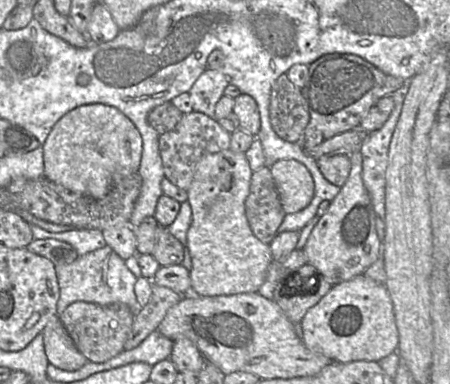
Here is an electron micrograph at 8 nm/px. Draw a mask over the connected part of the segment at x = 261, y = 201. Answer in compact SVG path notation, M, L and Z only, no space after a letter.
M270 167L252 172L245 213L255 237L269 245L286 215Z

